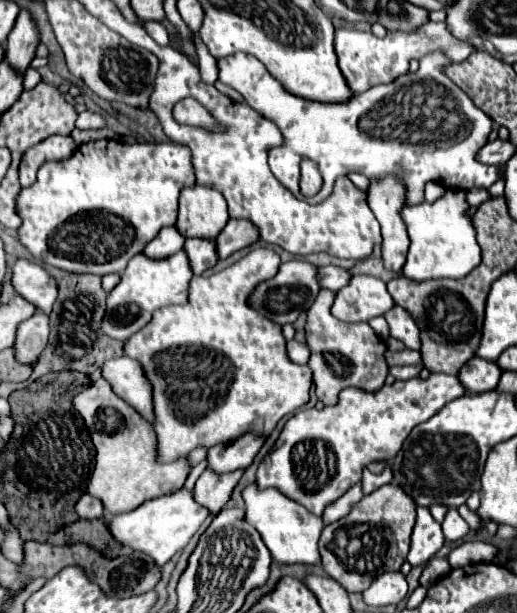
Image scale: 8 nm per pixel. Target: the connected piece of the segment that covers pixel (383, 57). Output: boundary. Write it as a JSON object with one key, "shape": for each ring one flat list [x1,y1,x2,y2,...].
{"shape":[[432,21,426,23,426,27,422,27,422,31,414,31,414,33,394,31,394,33,386,33,384,39,378,39,372,33,362,33,362,31,354,31,354,29,350,29,350,31,336,29,334,47,336,47,336,55,338,55,338,65,340,65,342,73,346,73,346,81,350,83,350,89,354,89,354,93,368,91,368,87,374,87,380,83,390,83,398,75,404,75,408,71,410,59,422,59,434,51,442,51,452,63,462,63,476,51,474,45,470,45,462,39,456,39,448,31,446,23,432,23]]}

